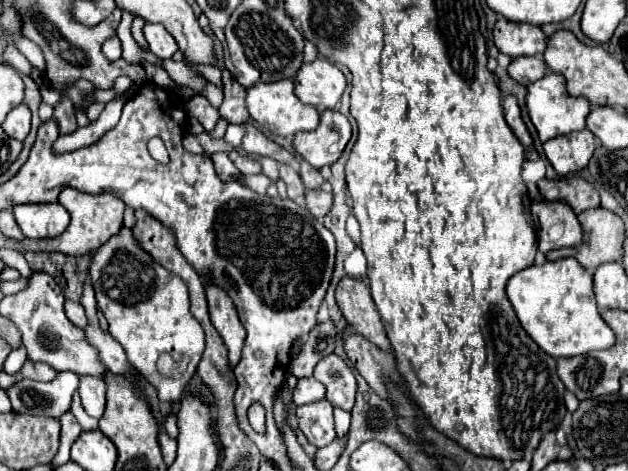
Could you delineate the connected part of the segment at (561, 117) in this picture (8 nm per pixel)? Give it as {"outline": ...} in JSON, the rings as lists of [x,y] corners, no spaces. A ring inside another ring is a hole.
{"outline":[[[546,72],[546,76],[534,84],[528,84],[526,88],[526,108],[532,124],[538,130],[538,136],[542,142],[552,140],[562,134],[570,134],[574,130],[586,128],[586,116],[590,112],[590,102],[586,98],[572,98],[566,96],[566,86],[562,76],[556,72]]]}

